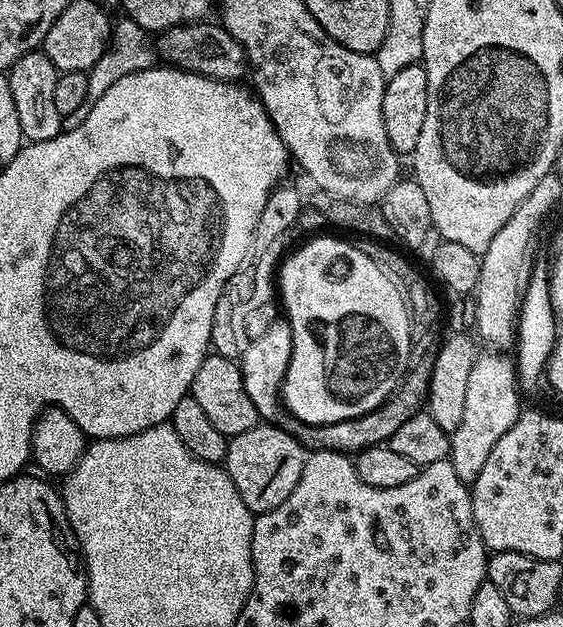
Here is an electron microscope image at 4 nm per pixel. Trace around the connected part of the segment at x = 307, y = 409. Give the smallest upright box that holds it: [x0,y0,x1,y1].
[280,239,412,425]

